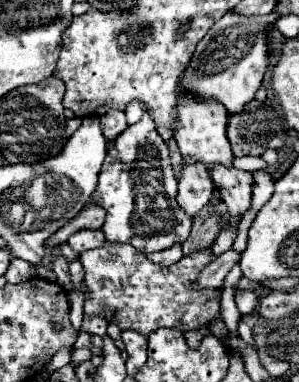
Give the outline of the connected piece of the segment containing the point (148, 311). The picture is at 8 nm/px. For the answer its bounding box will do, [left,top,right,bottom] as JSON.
[80,242,220,334]

